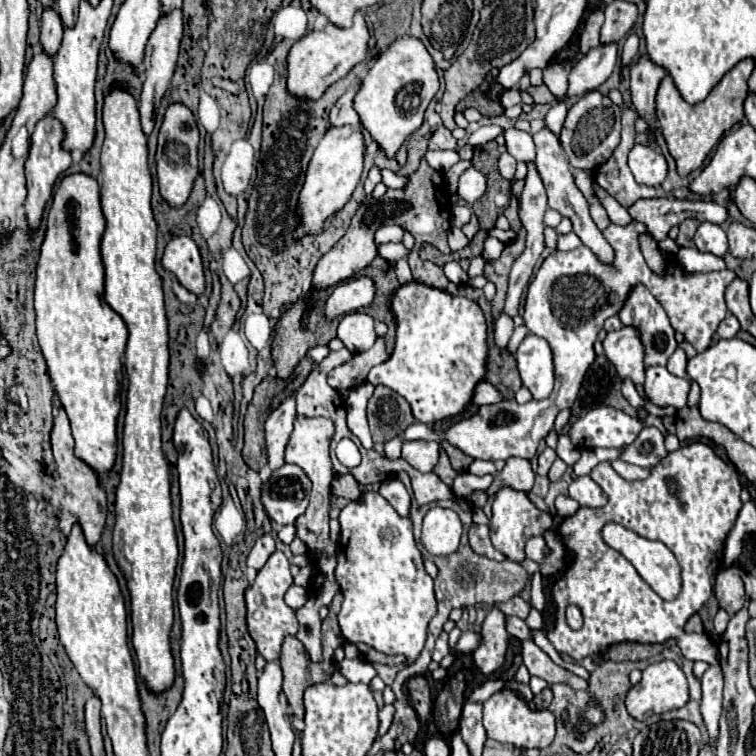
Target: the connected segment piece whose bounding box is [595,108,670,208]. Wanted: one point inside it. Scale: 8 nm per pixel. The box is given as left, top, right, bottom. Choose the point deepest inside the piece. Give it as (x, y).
(615, 175)

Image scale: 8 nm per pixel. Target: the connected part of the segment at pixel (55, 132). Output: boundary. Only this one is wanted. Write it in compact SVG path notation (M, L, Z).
M53 116L43 118L31 136L31 150L29 158L25 162L25 180L27 180L27 200L25 200L25 214L27 214L27 228L37 230L43 218L43 210L47 200L53 194L53 186L57 178L69 168L71 154L65 154L61 150L61 122L57 122Z

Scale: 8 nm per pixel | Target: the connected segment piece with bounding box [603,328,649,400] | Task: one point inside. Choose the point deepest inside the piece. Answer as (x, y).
(623, 349)

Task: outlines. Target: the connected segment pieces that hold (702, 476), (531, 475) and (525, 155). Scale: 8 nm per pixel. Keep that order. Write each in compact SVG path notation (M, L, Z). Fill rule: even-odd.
M691 442L687 446L681 446L675 452L669 452L669 456L665 456L657 466L653 466L651 474L645 480L625 480L611 468L609 462L597 464L591 472L591 478L603 488L609 502L603 508L581 508L577 510L575 516L565 518L557 528L561 540L569 550L569 568L553 586L553 600L557 604L557 612L555 612L555 628L547 632L549 642L555 646L559 654L567 654L579 662L585 656L595 656L601 648L617 642L629 640L629 642L643 642L643 644L663 644L673 638L687 660L703 660L709 664L709 670L721 670L719 650L711 646L707 635L687 633L683 630L683 626L709 600L713 592L711 578L719 570L725 538L733 528L737 514L743 506L737 470L733 466L727 466L707 444ZM607 522L623 524L635 534L649 540L659 540L667 544L667 548L671 548L675 558L679 558L679 564L683 564L681 592L675 600L659 600L659 594L651 592L651 586L637 574L635 566L623 554L619 554L617 550L605 544L605 540L601 538L601 530ZM569 604L579 606L579 610L583 612L585 624L581 630L571 630L565 622L565 608Z
M509 458L505 468L495 476L495 482L487 492L493 498L503 486L509 486L509 488L513 488L517 492L527 494L527 492L531 492L533 482L535 482L535 472L531 470L529 460L525 460L525 458Z
M505 130L505 140L507 140L507 152L519 160L519 162L533 162L535 160L535 144L529 132L521 130Z

